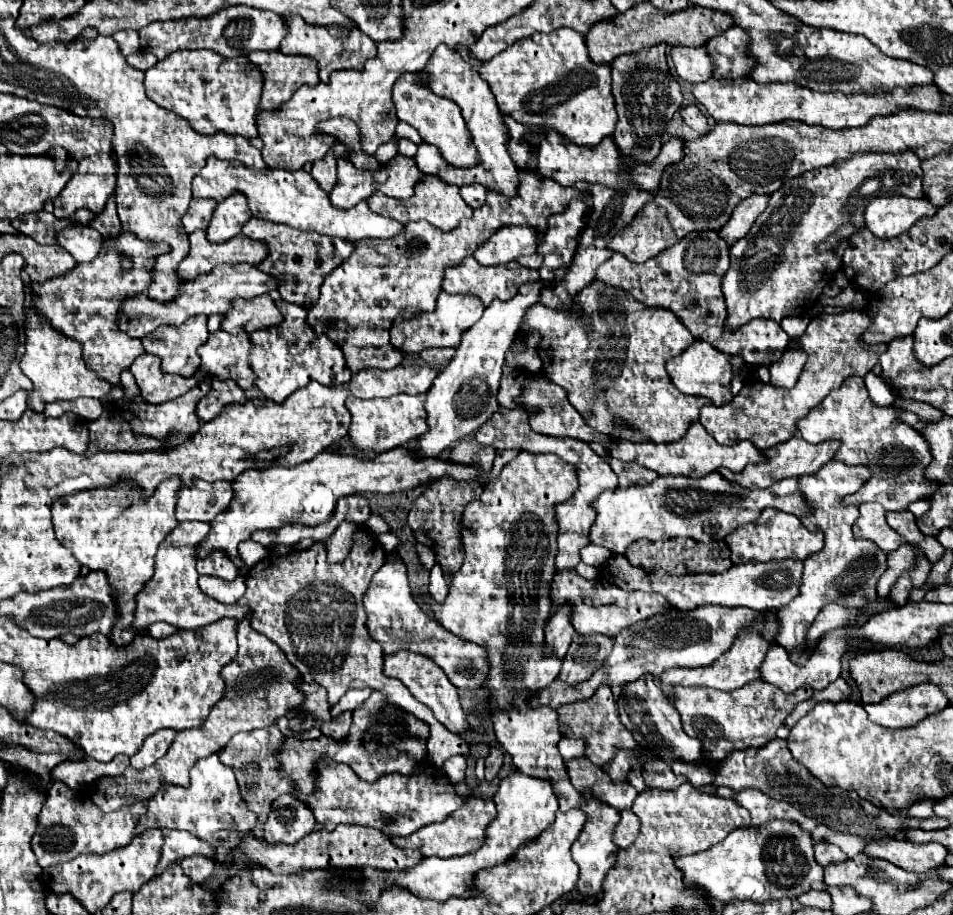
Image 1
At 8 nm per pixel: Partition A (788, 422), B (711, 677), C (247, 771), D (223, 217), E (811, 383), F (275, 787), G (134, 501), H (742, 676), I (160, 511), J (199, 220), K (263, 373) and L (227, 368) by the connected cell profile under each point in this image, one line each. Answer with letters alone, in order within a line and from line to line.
A E
B H
C F
D
G I
J
K
L

